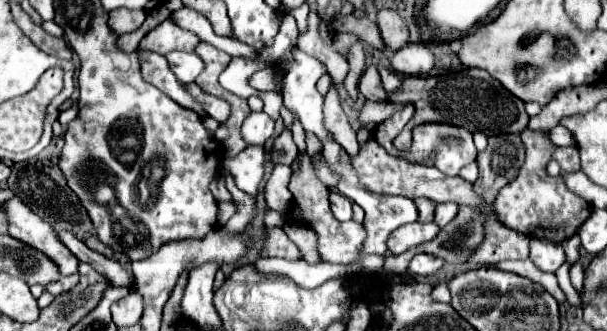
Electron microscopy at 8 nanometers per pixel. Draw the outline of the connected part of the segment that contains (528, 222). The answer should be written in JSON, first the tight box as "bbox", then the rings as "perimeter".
{"bbox":[495,131,591,241],"perimeter":[[[523,131],[521,133],[525,145],[525,163],[519,169],[519,175],[499,191],[495,201],[495,209],[505,227],[519,231],[531,237],[543,237],[551,241],[569,239],[581,223],[591,215],[591,205],[571,193],[561,177],[549,177],[545,165],[549,163],[549,145],[551,141],[543,137],[543,131]]]}

